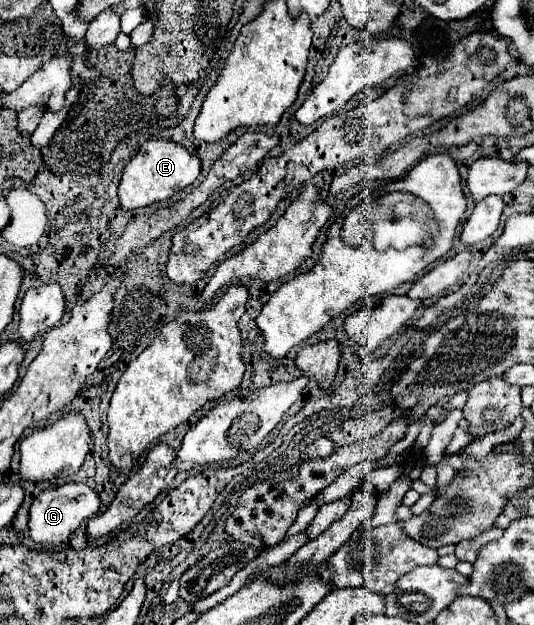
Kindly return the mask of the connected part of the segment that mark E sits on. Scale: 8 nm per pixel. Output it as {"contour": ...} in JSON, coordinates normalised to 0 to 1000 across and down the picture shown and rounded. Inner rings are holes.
{"contour":[[[275,224],[257,250],[234,266],[223,291],[223,320],[234,336],[257,336],[290,323],[324,317],[331,307],[358,298],[376,275],[373,253],[358,250],[339,230],[316,224]]]}

